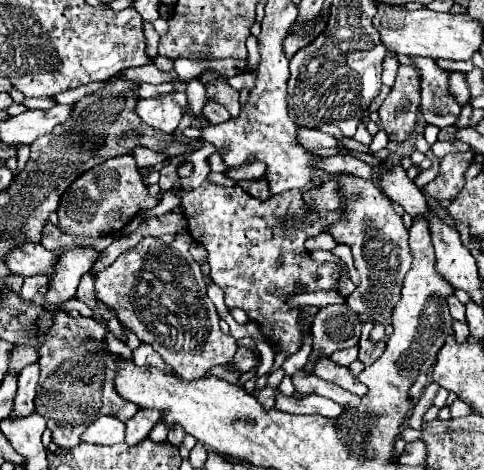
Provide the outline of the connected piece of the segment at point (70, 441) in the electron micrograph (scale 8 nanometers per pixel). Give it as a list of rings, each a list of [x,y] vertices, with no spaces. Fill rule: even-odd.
[[[60,312],[54,316],[54,326],[46,334],[46,342],[42,344],[42,350],[40,350],[40,380],[38,380],[38,392],[36,392],[34,404],[36,404],[36,412],[46,418],[46,428],[52,432],[52,442],[60,450],[74,448],[80,442],[82,432],[88,428],[88,424],[98,420],[98,416],[116,416],[118,420],[126,422],[128,418],[134,416],[134,412],[138,412],[136,404],[122,400],[114,390],[112,380],[114,380],[116,356],[100,350],[100,344],[104,340],[106,340],[106,332],[96,320],[86,316],[72,318],[66,312]]]

